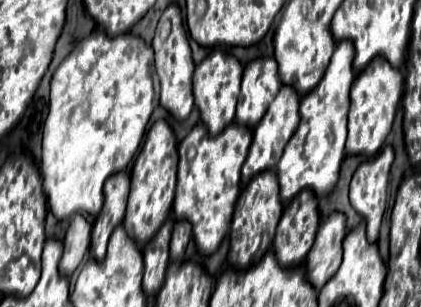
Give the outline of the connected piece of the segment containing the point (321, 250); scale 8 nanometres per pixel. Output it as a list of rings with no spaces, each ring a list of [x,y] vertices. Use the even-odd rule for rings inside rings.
[[[331,213],[323,223],[319,225],[315,243],[311,247],[311,253],[307,255],[307,281],[313,285],[315,291],[319,291],[339,269],[341,265],[341,243],[347,235],[345,229],[345,215],[343,213]]]

